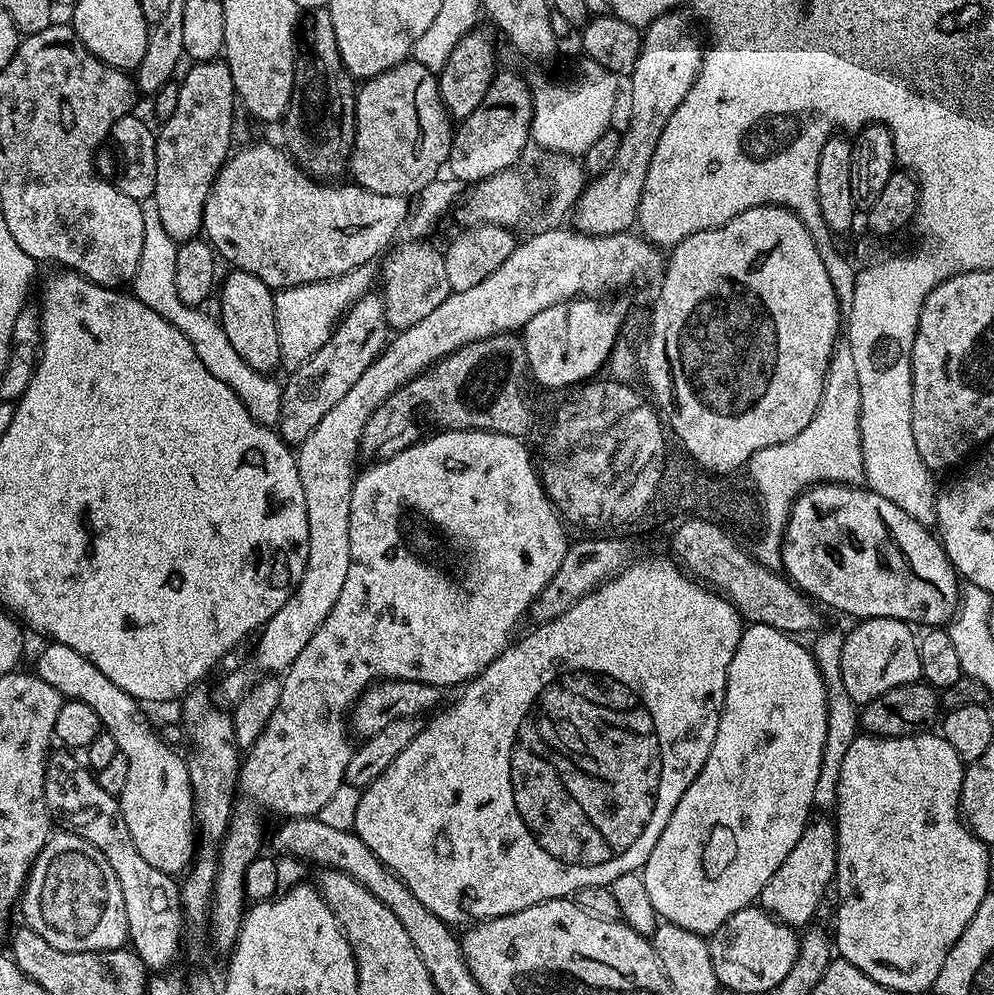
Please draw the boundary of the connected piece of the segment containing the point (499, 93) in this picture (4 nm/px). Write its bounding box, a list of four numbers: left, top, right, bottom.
[446,71,532,186]

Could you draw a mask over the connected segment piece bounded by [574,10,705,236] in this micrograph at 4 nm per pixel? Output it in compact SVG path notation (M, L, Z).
M679 11L665 12L652 24L645 27L640 42L640 53L630 73L632 85L628 88L628 129L623 129L618 154L614 154L614 162L600 176L589 179L574 207L576 216L575 231L587 236L605 236L627 232L637 223L640 214L640 199L646 182L646 174L650 170L650 158L654 158L654 150L658 146L658 138L662 138L662 130L666 130L666 122L670 122L670 114L682 106L682 98L690 94L694 82L700 73L700 63L704 61L705 49L700 48L700 40L692 33L692 24Z

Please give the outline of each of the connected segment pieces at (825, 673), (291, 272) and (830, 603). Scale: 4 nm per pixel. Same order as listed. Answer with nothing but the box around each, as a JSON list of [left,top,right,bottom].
[[810,630,858,809],[202,144,410,290],[780,484,962,626]]

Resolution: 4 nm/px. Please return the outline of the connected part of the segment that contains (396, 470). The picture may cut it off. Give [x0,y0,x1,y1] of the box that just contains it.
[238,430,570,818]

